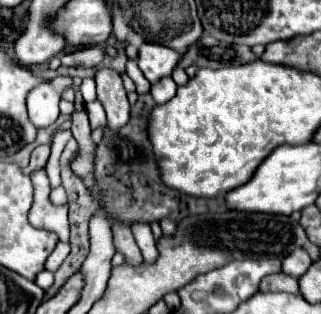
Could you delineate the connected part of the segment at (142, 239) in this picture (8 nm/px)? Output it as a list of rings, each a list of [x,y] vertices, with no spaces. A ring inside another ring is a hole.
[[[137,225],[137,229],[133,229],[133,235],[135,235],[135,241],[137,241],[137,247],[143,253],[143,261],[155,263],[157,261],[157,245],[155,245],[151,227],[149,225]]]

